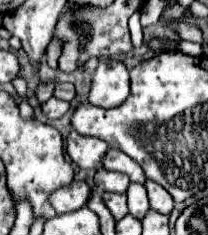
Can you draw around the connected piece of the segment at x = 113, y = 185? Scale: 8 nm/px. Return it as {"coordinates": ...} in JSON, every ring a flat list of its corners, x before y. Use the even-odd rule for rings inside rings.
{"coordinates":[[101,168,95,174,95,186,99,190,103,190,103,192,119,192,119,194,123,194,127,190,127,186,129,186,129,180,121,172,111,172,111,170]]}

